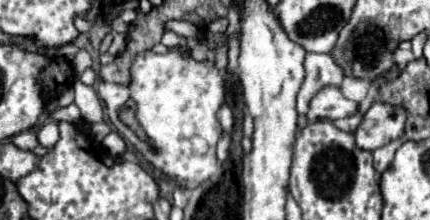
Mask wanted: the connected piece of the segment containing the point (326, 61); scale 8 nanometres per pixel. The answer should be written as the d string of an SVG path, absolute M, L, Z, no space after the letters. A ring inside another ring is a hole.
M306 54L304 60L304 68L306 68L306 78L304 84L298 92L298 116L300 116L300 128L304 128L306 120L306 112L310 106L310 100L326 86L340 86L344 80L344 72L340 72L340 68L336 68L336 64L332 64L332 56L328 54Z

